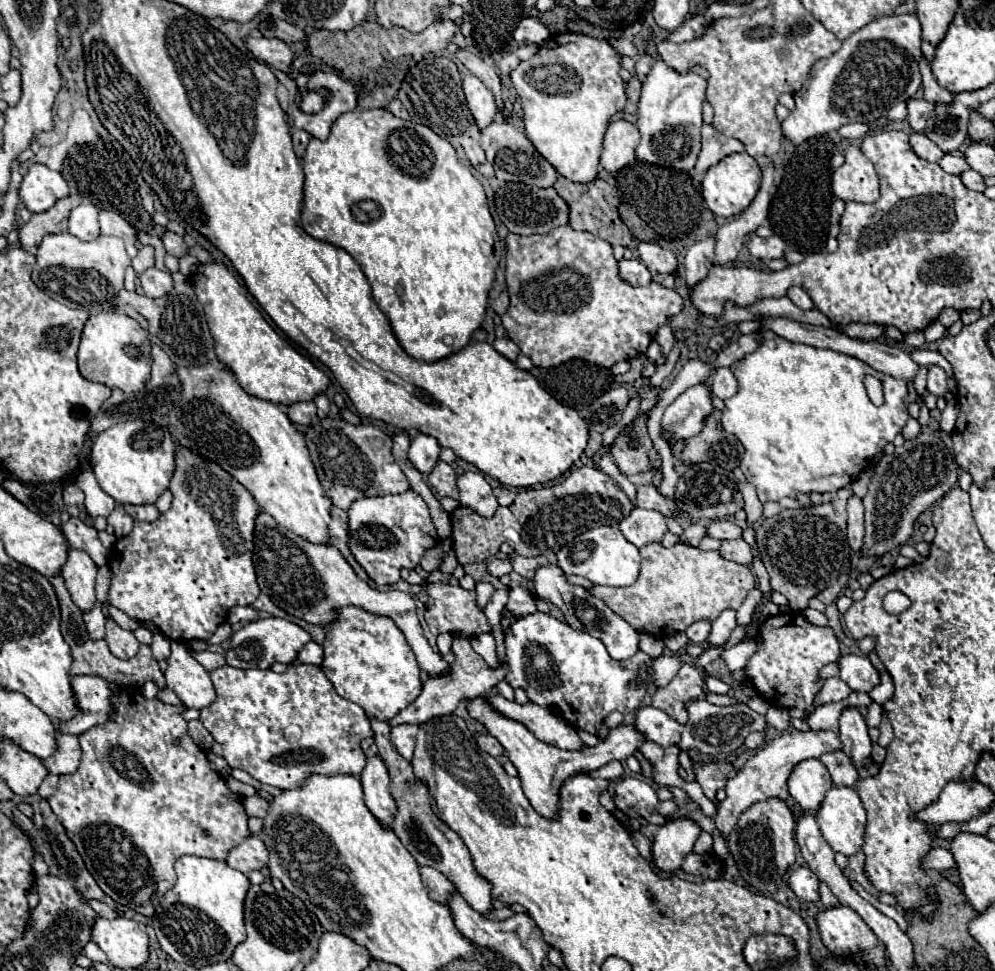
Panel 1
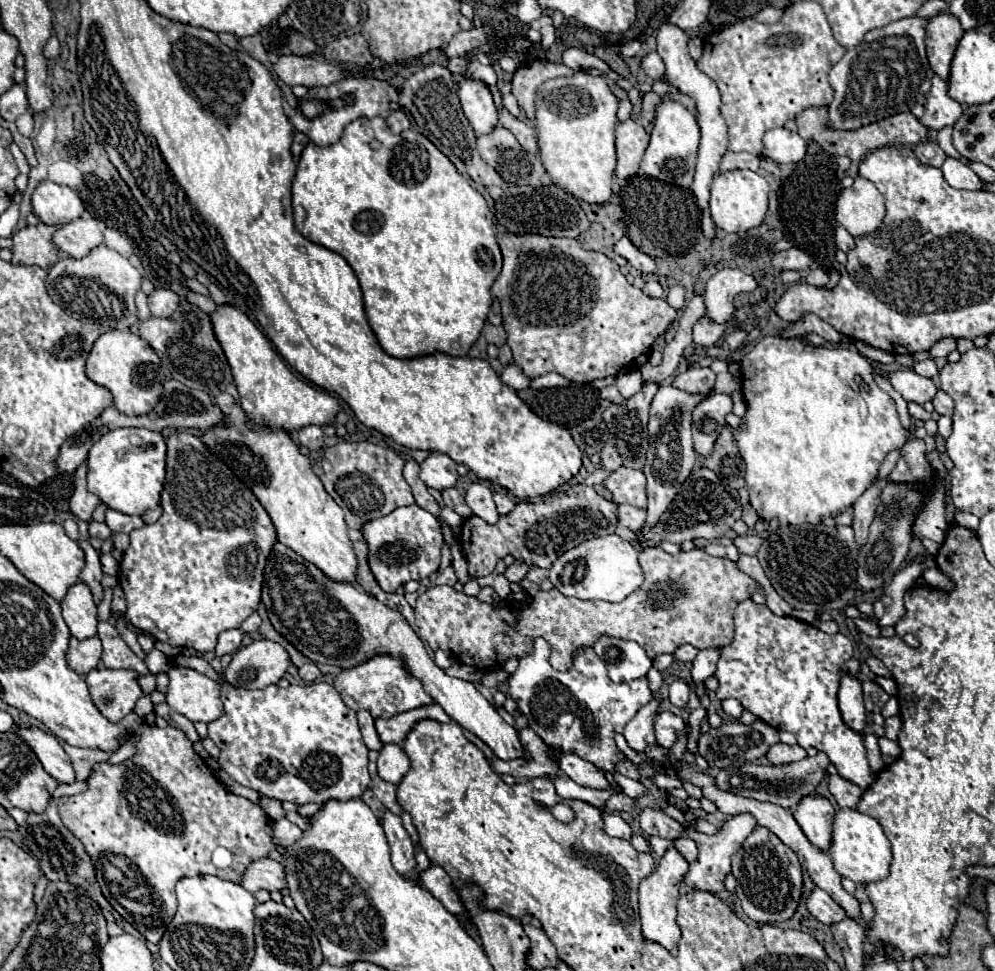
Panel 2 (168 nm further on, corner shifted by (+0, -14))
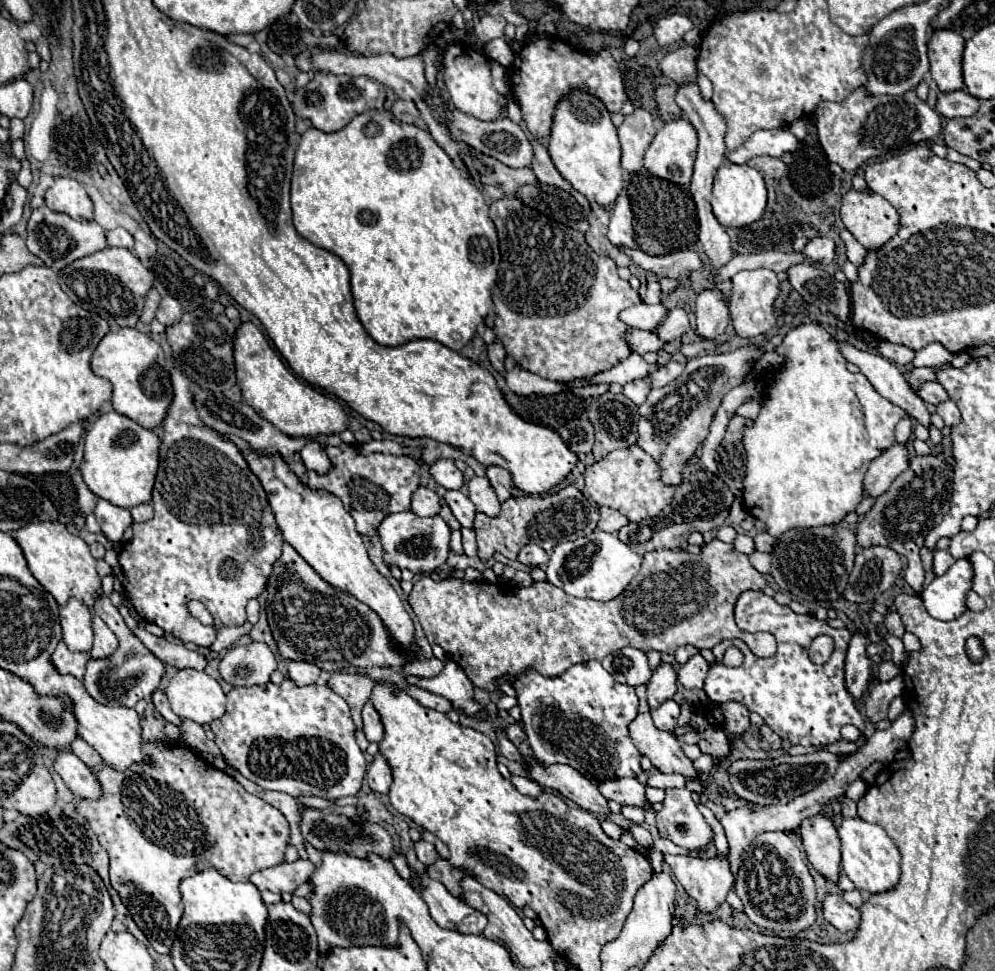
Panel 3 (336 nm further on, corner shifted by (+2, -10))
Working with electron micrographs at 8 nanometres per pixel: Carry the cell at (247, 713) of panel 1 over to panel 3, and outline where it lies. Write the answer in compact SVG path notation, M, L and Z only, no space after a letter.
M285 679L281 685L265 683L233 687L227 693L225 715L211 723L211 731L215 733L215 743L221 749L225 761L263 789L281 791L293 797L317 795L325 799L357 795L361 789L367 763L355 743L355 723L347 703L327 685L299 687L291 683L291 679Z

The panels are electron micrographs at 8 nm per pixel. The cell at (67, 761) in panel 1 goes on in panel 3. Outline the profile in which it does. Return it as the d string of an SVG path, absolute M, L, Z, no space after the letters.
M79 737L71 743L71 751L73 751L87 767L95 767L97 763L101 763L99 753L97 753L91 745L87 745L83 739L79 739Z

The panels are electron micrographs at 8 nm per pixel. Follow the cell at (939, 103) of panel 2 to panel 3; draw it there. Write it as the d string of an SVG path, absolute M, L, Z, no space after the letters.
M963 89L951 91L951 93L939 93L937 105L935 105L935 111L945 119L971 117L977 109L979 109L979 99L971 97Z

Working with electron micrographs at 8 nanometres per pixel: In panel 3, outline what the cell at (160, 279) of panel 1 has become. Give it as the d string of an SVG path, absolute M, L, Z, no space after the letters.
M165 295L161 297L161 303L159 303L159 309L157 309L157 321L163 323L163 325L173 325L175 321L179 321L183 315L183 309L179 305L177 299L173 299L171 295Z

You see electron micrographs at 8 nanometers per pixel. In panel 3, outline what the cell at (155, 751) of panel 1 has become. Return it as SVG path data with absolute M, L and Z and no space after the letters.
M145 741L143 743L143 751L147 751L147 763L133 763L125 771L115 771L113 767L101 769L101 773L97 775L97 779L99 779L99 785L103 789L103 795L99 799L79 799L79 803L75 805L75 809L79 811L79 815L83 815L91 823L91 829L95 831L101 847L105 847L105 851L109 853L109 879L111 879L111 885L119 893L123 905L129 909L133 921L143 931L143 935L149 939L149 943L153 945L153 949L157 953L165 953L167 955L171 951L171 945L173 945L173 939L175 939L177 923L179 923L179 919L183 915L183 905L181 905L181 895L179 895L179 883L181 883L181 879L185 879L189 875L195 875L195 873L203 871L203 869L207 869L211 865L221 875L225 875L229 881L247 881L251 873L283 863L283 853L285 853L285 847L289 843L289 823L287 823L287 819L283 817L281 811L277 811L273 805L265 803L263 799L247 793L233 777L229 777L227 773L215 769L199 753L191 751L185 745L181 747L177 743L165 745L161 741Z

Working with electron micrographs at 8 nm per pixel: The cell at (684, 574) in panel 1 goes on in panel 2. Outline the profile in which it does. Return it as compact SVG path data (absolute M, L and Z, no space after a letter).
M659 547L643 549L639 553L639 563L645 571L645 581L639 589L635 589L621 603L569 599L561 595L557 589L551 589L551 591L539 591L527 607L521 607L515 603L493 605L493 603L479 601L477 597L469 597L463 591L455 591L449 585L431 587L425 593L421 593L415 603L415 619L419 627L419 637L421 641L427 641L433 651L443 649L451 653L459 663L477 667L481 671L503 667L505 661L511 657L521 659L529 655L533 651L533 641L537 637L543 637L549 643L551 647L549 663L557 671L571 669L575 651L583 647L593 647L595 641L599 641L599 637L603 635L625 639L625 641L635 641L647 651L651 659L663 653L675 653L675 649L685 643L697 649L713 649L713 647L725 647L733 641L733 611L741 601L749 599L757 591L755 579L739 571L737 563L723 559L723 557L711 557L703 549L669 555Z

